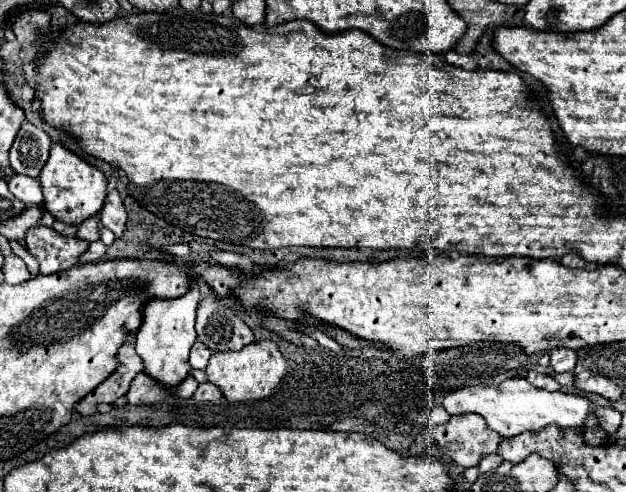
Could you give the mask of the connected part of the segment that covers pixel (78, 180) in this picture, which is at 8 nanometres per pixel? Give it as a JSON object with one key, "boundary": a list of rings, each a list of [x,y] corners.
{"boundary":[[[56,142],[50,148],[48,162],[40,172],[40,184],[44,192],[44,208],[56,216],[56,220],[68,224],[80,224],[92,214],[98,214],[106,198],[106,176],[100,168],[88,164],[78,154],[70,152],[64,144]]]}

